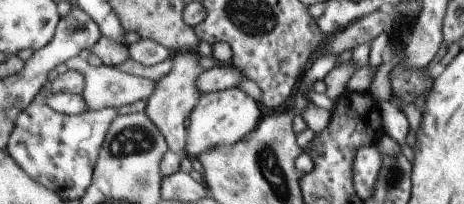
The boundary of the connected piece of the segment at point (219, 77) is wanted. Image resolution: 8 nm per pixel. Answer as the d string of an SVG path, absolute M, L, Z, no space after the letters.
M234 64L216 66L206 71L196 79L196 88L202 95L220 92L234 88L245 74Z

